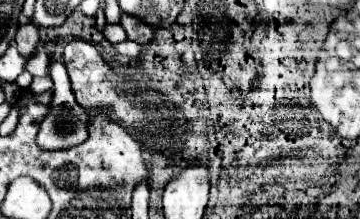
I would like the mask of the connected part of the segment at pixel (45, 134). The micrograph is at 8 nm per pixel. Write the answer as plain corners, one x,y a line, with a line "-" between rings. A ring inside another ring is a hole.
51,59
49,61
49,77
53,81
53,101
49,105
49,113
43,119
41,127
39,127
39,135
37,135
37,145
43,149
69,149
75,145
81,145
87,139
87,111
83,107
79,107
79,103
75,101
75,95
71,91
71,83
69,83
69,75
67,69
61,61

